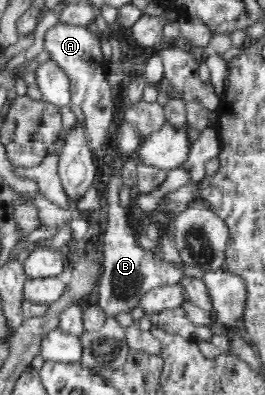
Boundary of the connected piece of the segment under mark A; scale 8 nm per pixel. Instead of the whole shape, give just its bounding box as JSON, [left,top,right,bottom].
[44,22,115,151]

